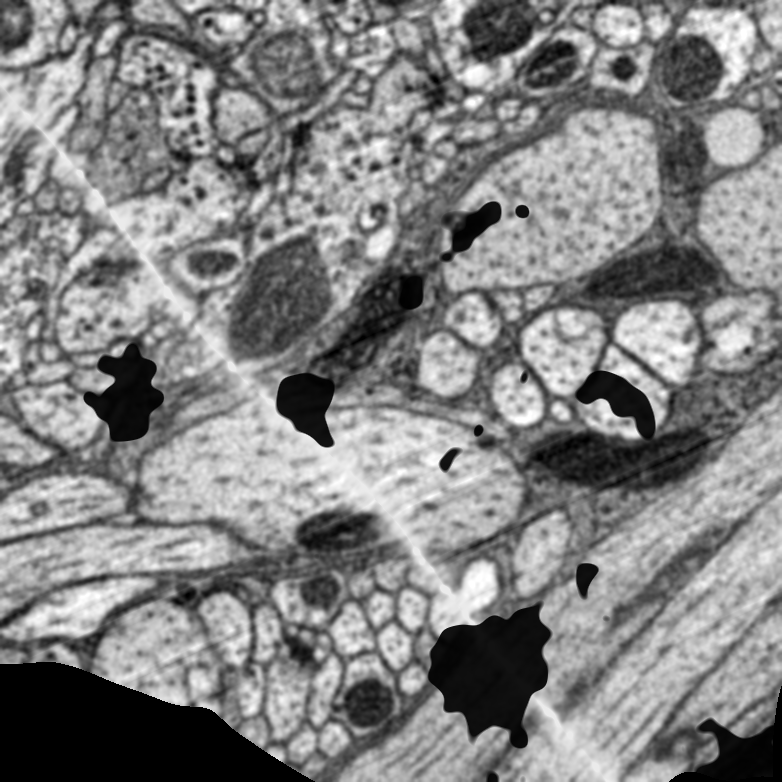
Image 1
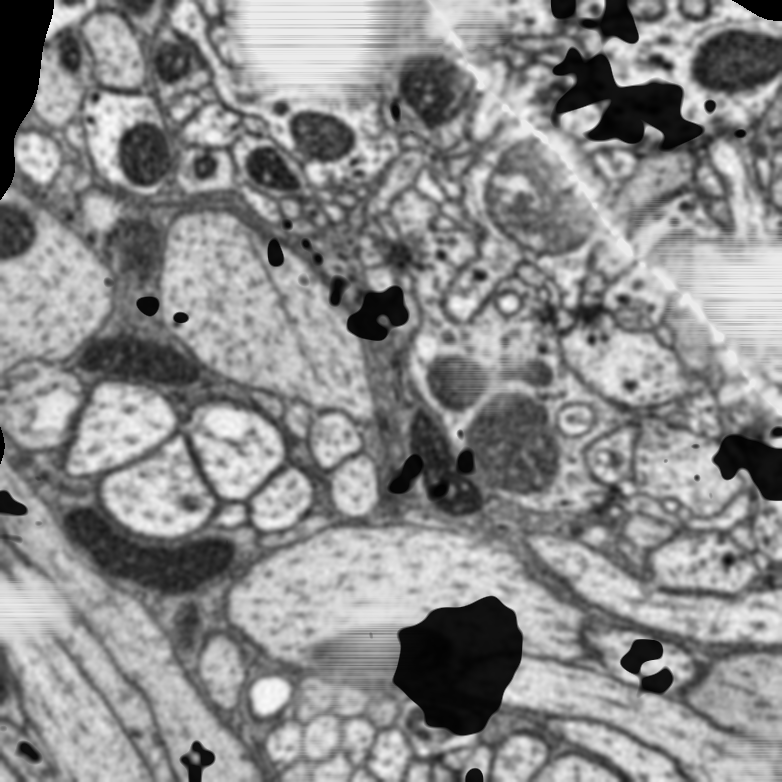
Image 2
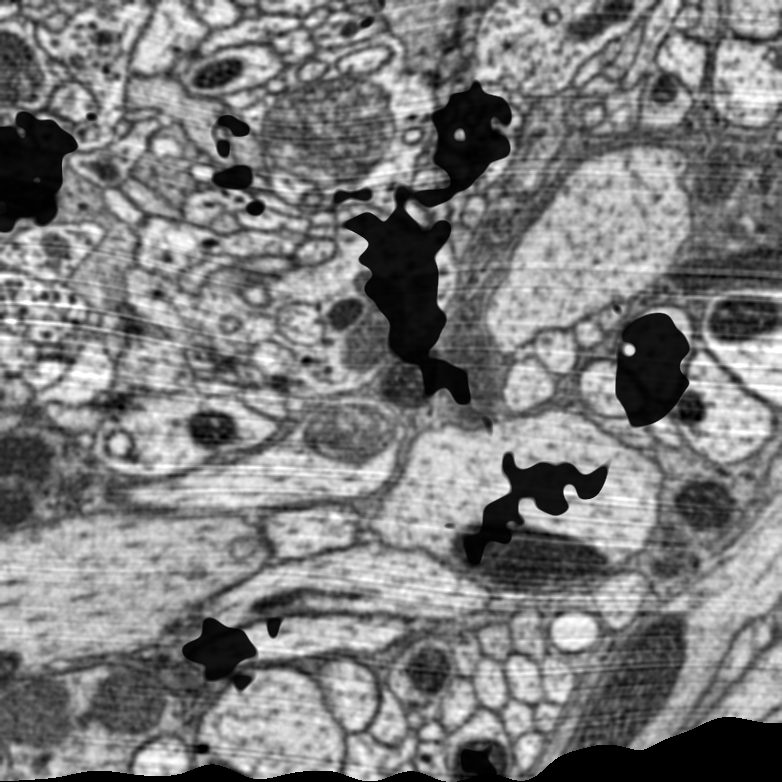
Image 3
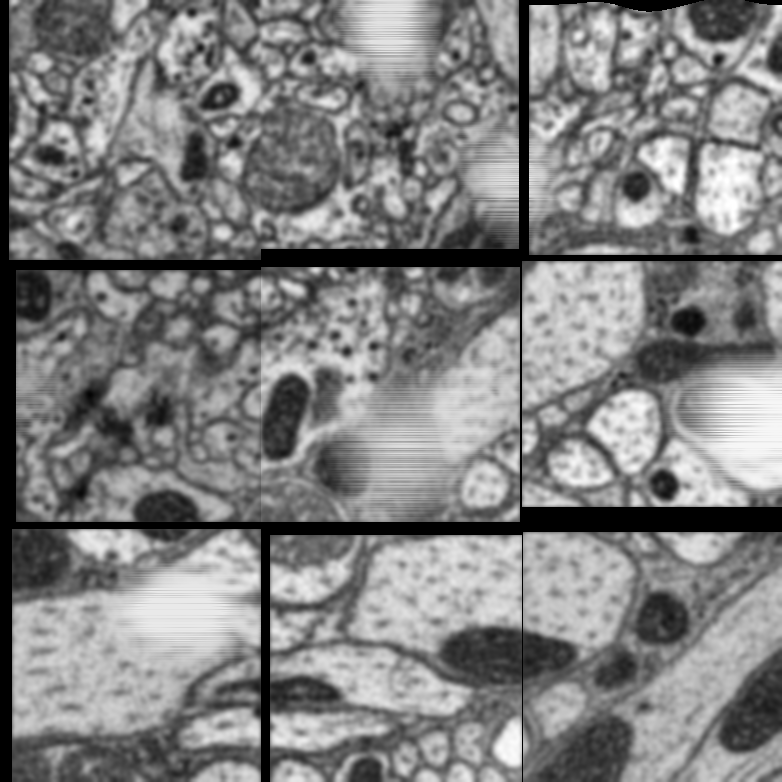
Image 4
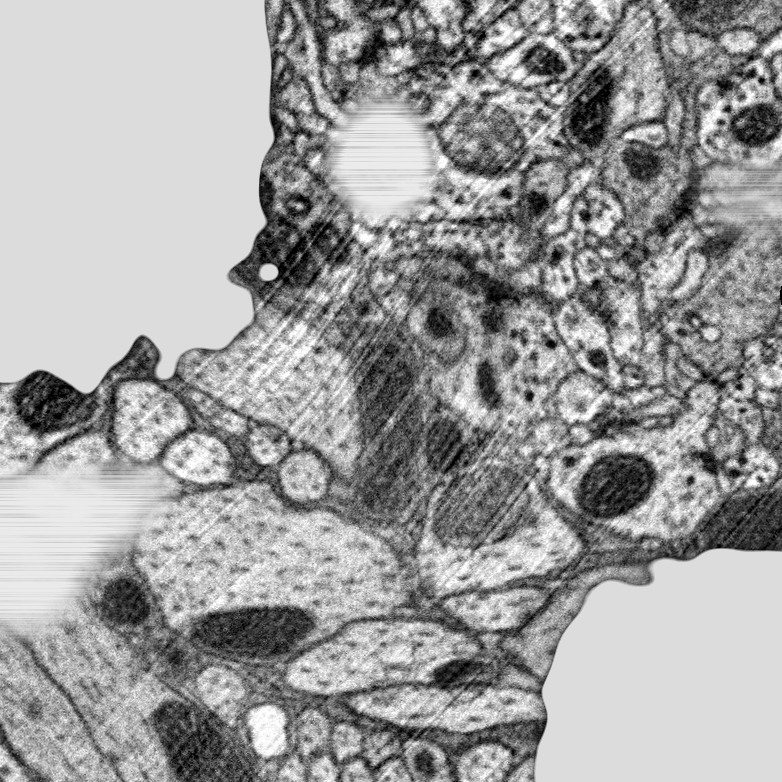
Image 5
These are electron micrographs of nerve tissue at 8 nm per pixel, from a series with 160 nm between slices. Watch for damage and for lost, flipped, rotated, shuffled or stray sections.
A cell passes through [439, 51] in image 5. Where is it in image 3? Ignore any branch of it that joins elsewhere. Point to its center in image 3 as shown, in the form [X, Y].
[259, 30]

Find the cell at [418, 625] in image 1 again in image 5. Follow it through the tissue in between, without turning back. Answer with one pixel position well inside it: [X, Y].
[324, 772]

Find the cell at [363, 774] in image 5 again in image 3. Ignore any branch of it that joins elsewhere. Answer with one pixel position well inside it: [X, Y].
[489, 680]

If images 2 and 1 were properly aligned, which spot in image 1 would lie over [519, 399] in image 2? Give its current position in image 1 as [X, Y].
[284, 263]

